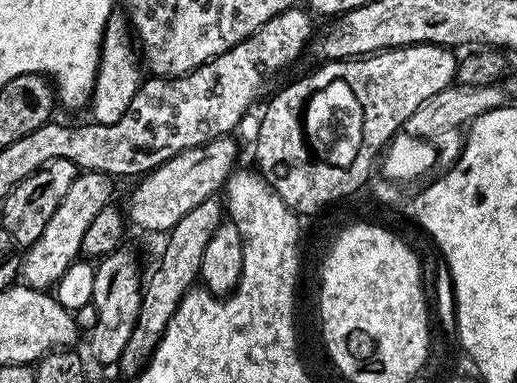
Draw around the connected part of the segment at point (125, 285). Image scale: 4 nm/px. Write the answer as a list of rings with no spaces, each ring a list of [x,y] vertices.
[[[125,251],[110,252],[95,268],[92,304],[97,311],[97,321],[93,328],[87,332],[87,338],[89,338],[90,354],[101,364],[116,365],[120,361],[123,350],[127,346],[127,338],[131,338],[131,330],[135,330],[135,322],[139,318],[139,310],[141,309],[141,294],[143,291],[141,268],[137,265],[136,258],[131,253]]]

